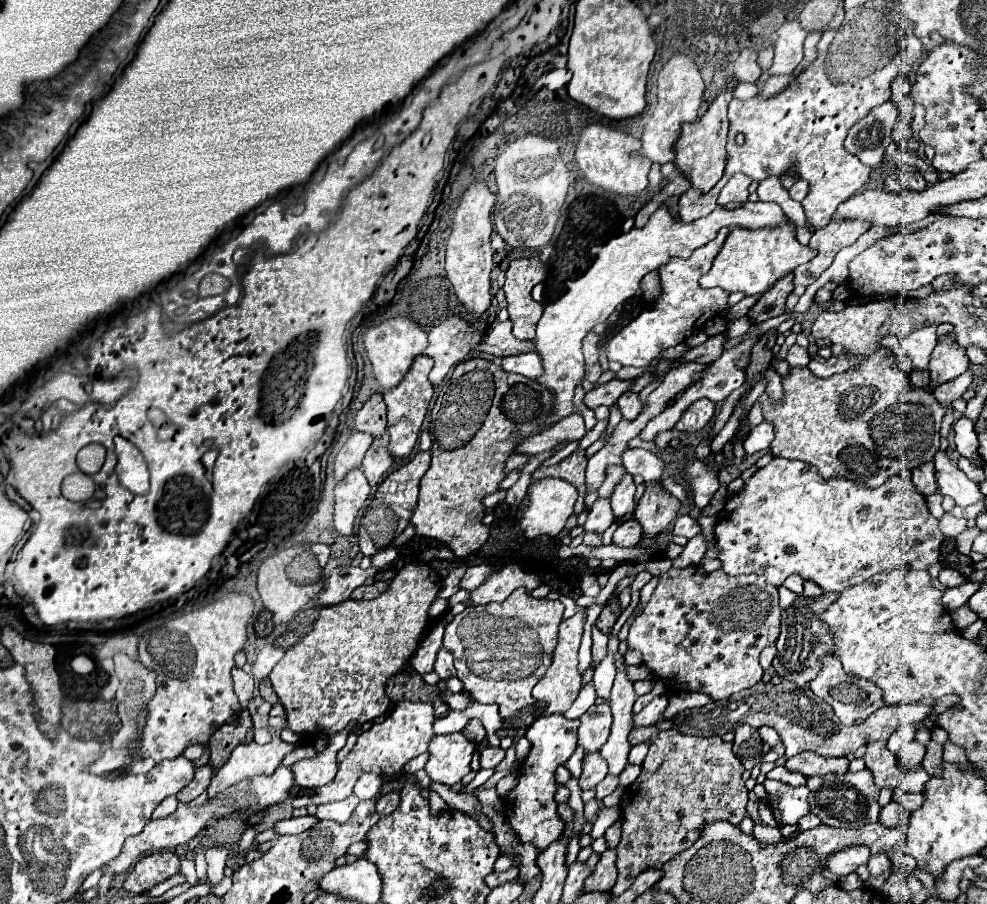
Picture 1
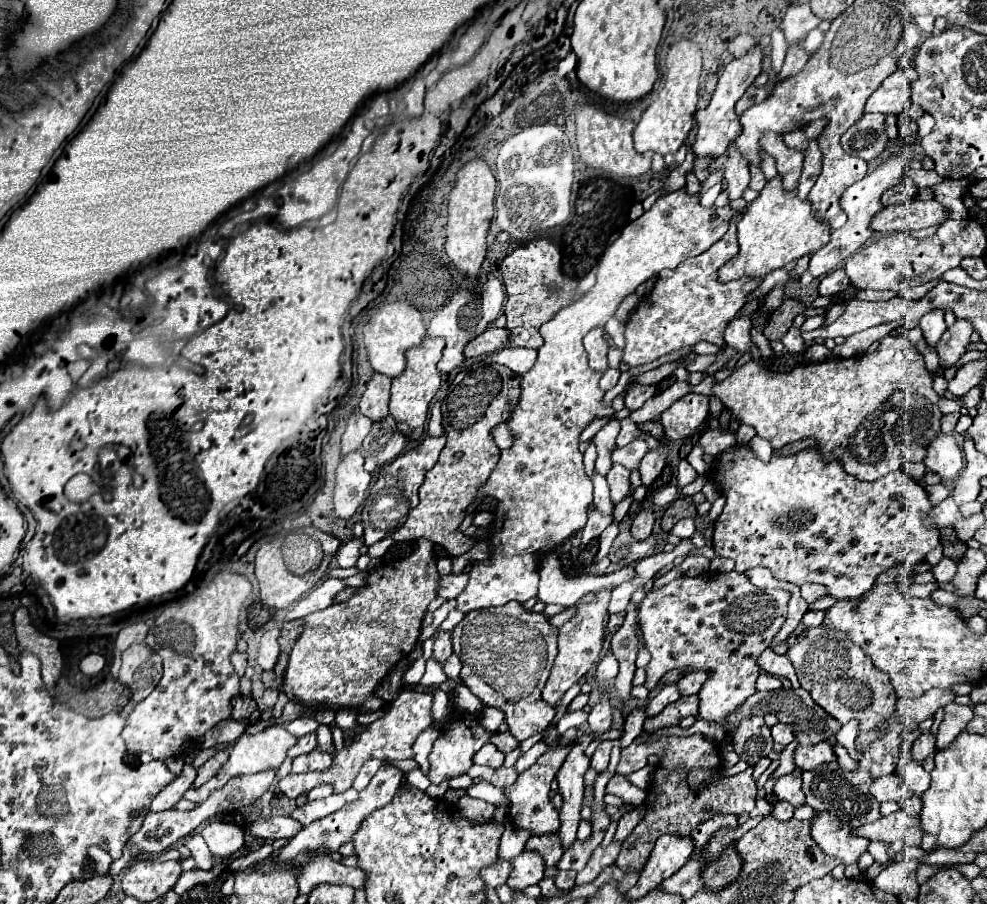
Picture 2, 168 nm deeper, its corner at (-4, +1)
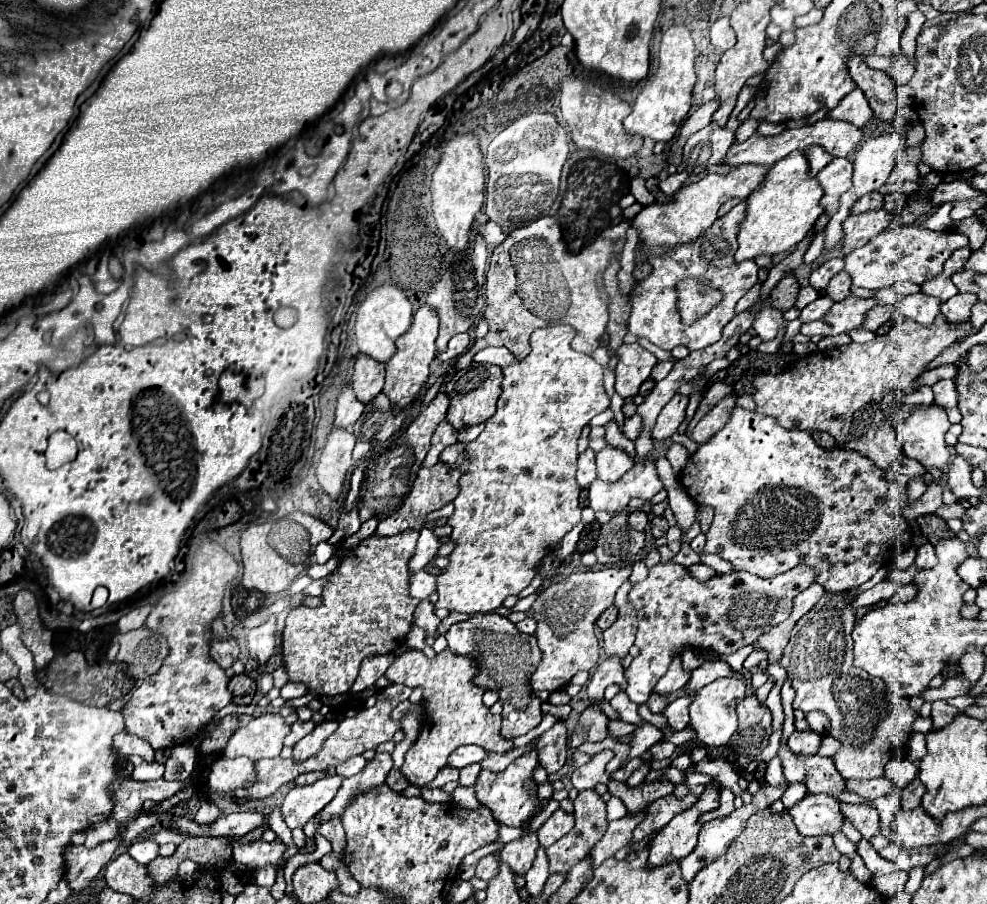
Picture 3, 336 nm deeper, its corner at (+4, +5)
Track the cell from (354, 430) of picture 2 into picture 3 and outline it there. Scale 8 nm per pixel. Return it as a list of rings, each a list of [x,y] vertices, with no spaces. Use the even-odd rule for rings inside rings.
[[[347,387],[341,391],[339,401],[337,401],[337,411],[335,411],[335,427],[339,429],[351,429],[357,419],[363,413],[363,405],[357,401],[357,397],[353,395],[353,389]]]

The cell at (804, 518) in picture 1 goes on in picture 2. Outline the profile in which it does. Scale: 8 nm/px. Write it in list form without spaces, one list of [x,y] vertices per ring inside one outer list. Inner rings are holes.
[[[733,445],[715,459],[711,473],[713,483],[725,495],[725,509],[715,521],[713,549],[719,557],[733,559],[739,573],[751,567],[767,567],[781,581],[793,585],[821,583],[835,599],[853,599],[867,593],[877,575],[897,563],[913,567],[939,545],[939,531],[921,525],[921,517],[931,509],[927,493],[901,469],[867,483],[845,473],[837,461],[825,463],[817,449],[803,449],[787,457],[773,453],[769,463],[763,463],[749,445]]]

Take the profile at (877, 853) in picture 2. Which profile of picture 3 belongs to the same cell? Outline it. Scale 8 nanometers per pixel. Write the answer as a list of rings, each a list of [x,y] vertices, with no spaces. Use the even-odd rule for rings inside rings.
[[[841,803],[841,813],[855,825],[855,829],[867,839],[871,841],[877,833],[879,833],[879,817],[877,817],[877,809],[869,807],[869,805],[849,805],[849,803]]]

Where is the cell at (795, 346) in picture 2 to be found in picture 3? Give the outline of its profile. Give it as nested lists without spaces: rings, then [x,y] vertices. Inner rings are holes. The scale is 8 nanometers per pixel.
[[[765,301],[763,309],[761,309],[761,311],[757,313],[757,317],[755,317],[753,329],[755,329],[755,333],[757,333],[763,341],[773,341],[785,325],[787,325],[787,321],[785,321],[783,313],[777,311],[775,307],[771,307],[769,301]]]

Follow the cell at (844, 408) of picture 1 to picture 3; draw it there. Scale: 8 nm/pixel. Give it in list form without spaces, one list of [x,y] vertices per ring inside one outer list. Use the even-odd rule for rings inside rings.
[[[941,313],[929,327],[921,327],[919,323],[913,323],[911,319],[905,319],[903,323],[895,325],[887,335],[877,335],[873,341],[869,341],[865,345],[849,343],[839,349],[819,351],[815,355],[799,359],[785,373],[755,375],[753,377],[753,387],[755,387],[753,401],[755,401],[759,413],[777,417],[781,427],[825,431],[835,439],[837,447],[857,451],[863,457],[869,457],[879,469],[889,469],[889,465],[901,457],[901,443],[897,441],[895,425],[887,419],[899,407],[895,391],[897,389],[909,391],[909,393],[915,391],[913,385],[919,379],[919,375],[927,369],[927,365],[937,355],[941,355],[941,351],[947,349],[951,343],[955,343],[961,337],[967,337],[969,331],[971,331],[969,323],[949,325]]]

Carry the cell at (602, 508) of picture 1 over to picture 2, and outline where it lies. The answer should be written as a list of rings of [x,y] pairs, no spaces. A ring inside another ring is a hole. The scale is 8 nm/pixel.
[[[595,471],[591,481],[593,481],[593,505],[595,505],[595,509],[605,513],[605,515],[611,515],[613,513],[613,501],[609,497],[609,485],[607,485],[605,477]]]

